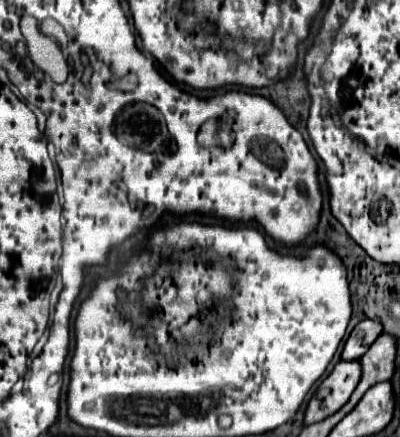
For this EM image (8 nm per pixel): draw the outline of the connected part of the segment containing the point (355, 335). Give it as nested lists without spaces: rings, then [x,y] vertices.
[[[372,319],[360,321],[352,329],[352,333],[344,345],[342,359],[346,359],[346,361],[360,359],[370,349],[370,345],[380,337],[380,333],[382,333],[382,325],[378,321],[372,321]]]

